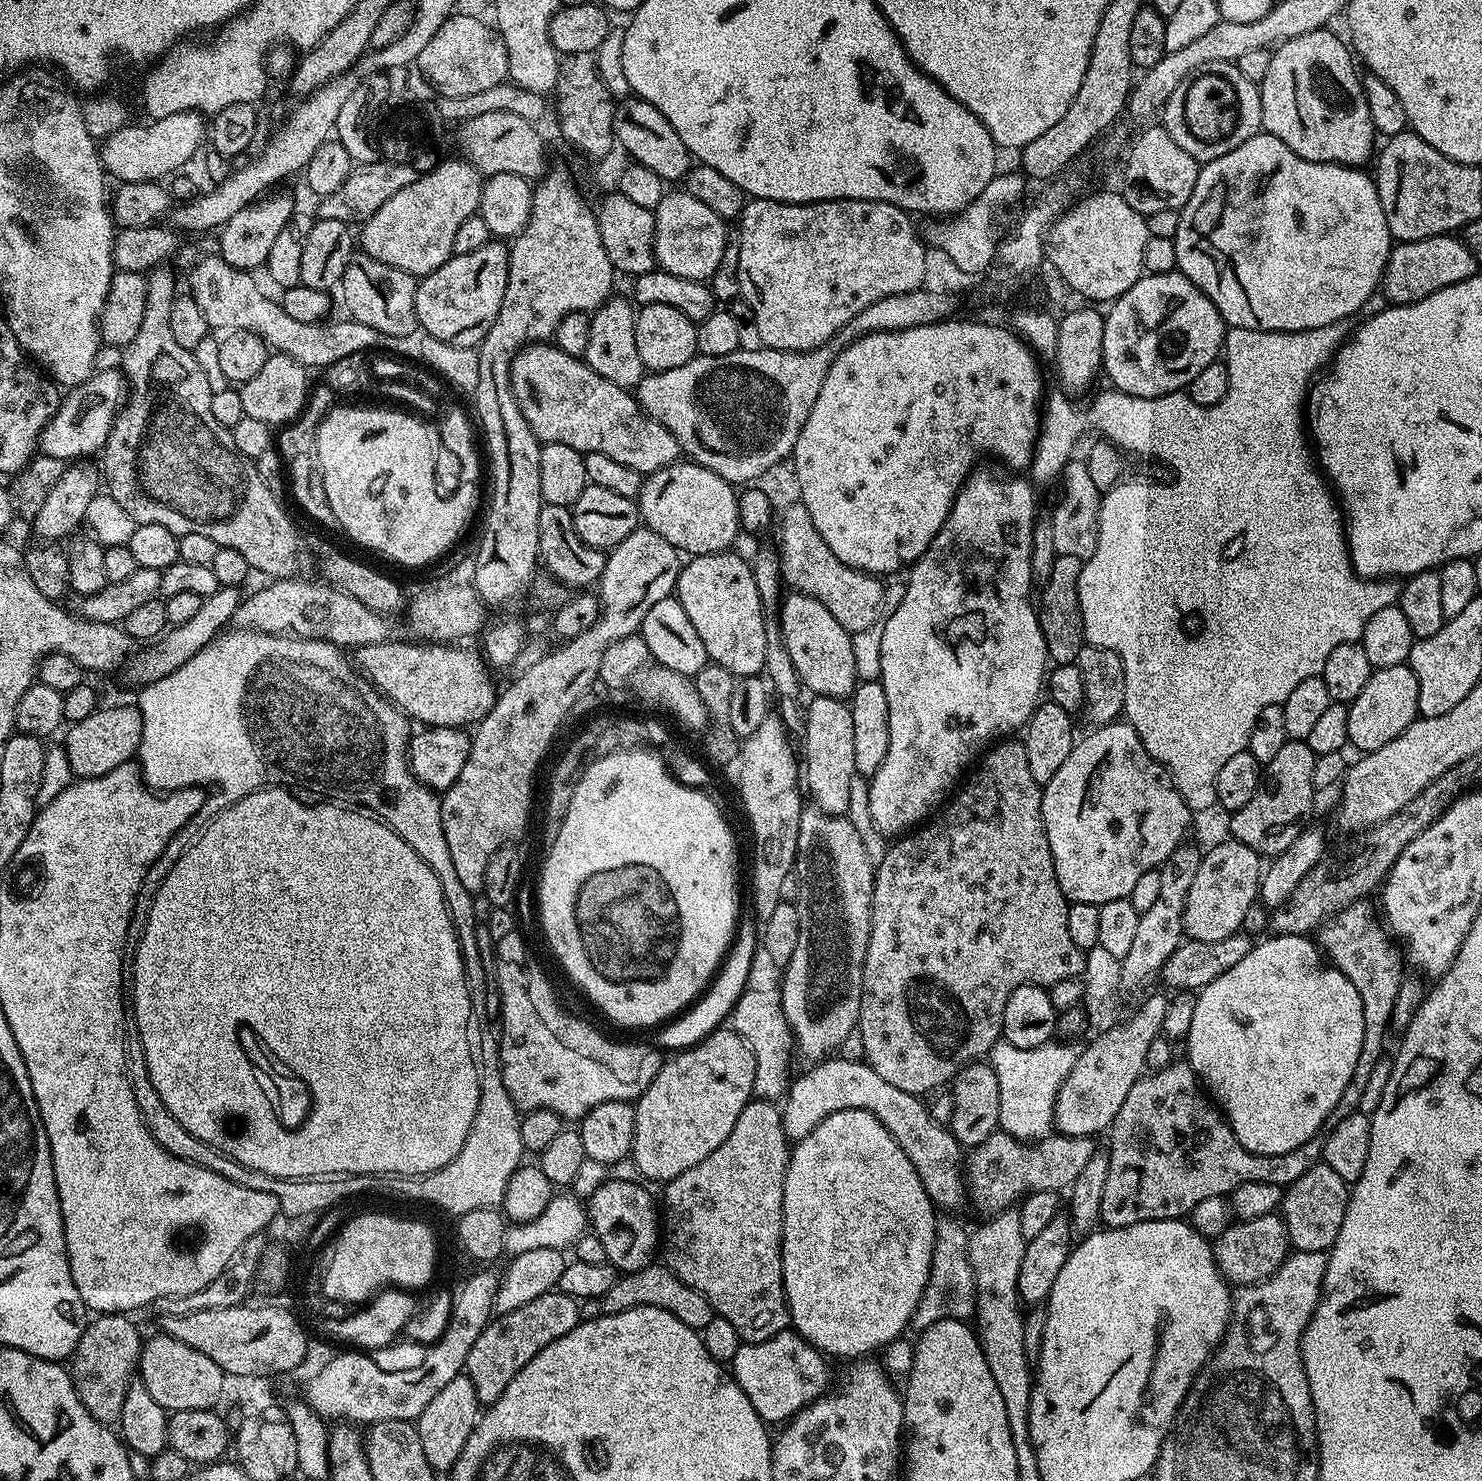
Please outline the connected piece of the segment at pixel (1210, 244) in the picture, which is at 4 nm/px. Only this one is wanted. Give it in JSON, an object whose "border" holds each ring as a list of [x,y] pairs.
{"border":[[[1263,130],[1256,135],[1246,138],[1246,142],[1242,142],[1242,146],[1238,146],[1234,150],[1230,150],[1230,154],[1222,154],[1222,158],[1214,158],[1207,161],[1201,167],[1198,178],[1194,182],[1194,190],[1190,194],[1190,198],[1179,209],[1180,221],[1178,222],[1178,230],[1175,234],[1176,242],[1176,268],[1190,281],[1194,286],[1198,286],[1198,290],[1202,290],[1202,294],[1206,294],[1206,298],[1210,298],[1210,302],[1214,302],[1214,306],[1218,310],[1220,317],[1224,319],[1228,328],[1245,328],[1246,330],[1262,330],[1263,332],[1301,332],[1302,330],[1314,330],[1322,326],[1330,326],[1347,321],[1347,316],[1352,316],[1357,311],[1363,309],[1363,306],[1370,297],[1381,287],[1384,278],[1384,268],[1388,264],[1388,256],[1392,253],[1394,241],[1390,234],[1390,226],[1386,226],[1386,214],[1382,214],[1382,202],[1378,198],[1378,190],[1376,189],[1376,181],[1371,175],[1368,176],[1356,166],[1345,166],[1343,164],[1323,164],[1322,162],[1314,162],[1302,158],[1298,154],[1294,154],[1294,150],[1290,150],[1290,146],[1286,146],[1286,142],[1282,142],[1278,138],[1274,138],[1269,132]]]}

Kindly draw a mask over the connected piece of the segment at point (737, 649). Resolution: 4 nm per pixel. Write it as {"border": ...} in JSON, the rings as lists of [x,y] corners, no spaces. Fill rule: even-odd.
{"border":[[[725,550],[723,552],[711,552],[708,556],[692,556],[691,559],[681,567],[680,577],[676,579],[676,591],[674,593],[677,600],[682,602],[682,610],[686,610],[686,618],[694,622],[694,630],[698,630],[698,638],[702,638],[702,646],[706,646],[706,654],[709,661],[714,664],[721,664],[724,668],[730,670],[733,676],[739,678],[742,676],[759,676],[764,671],[764,659],[766,658],[766,626],[764,625],[764,604],[760,601],[758,586],[754,582],[752,573],[753,565],[748,564],[740,556],[735,556],[735,551]]]}

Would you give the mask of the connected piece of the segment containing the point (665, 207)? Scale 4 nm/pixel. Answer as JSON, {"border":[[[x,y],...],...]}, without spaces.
{"border":[[[686,190],[669,191],[654,209],[656,213],[656,263],[678,278],[707,281],[718,270],[724,250],[730,243],[725,221],[706,202],[698,202]]]}

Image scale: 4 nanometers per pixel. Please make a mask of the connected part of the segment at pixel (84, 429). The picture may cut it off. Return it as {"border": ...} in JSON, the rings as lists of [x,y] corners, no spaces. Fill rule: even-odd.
{"border":[[[108,368],[105,372],[101,370],[93,371],[92,376],[86,382],[75,385],[72,392],[63,397],[60,401],[60,409],[52,415],[52,421],[45,426],[40,434],[38,448],[43,455],[50,458],[58,458],[65,462],[76,462],[81,458],[92,458],[92,455],[99,453],[108,440],[110,430],[116,421],[116,414],[120,411],[126,399],[126,381],[123,371]]]}

